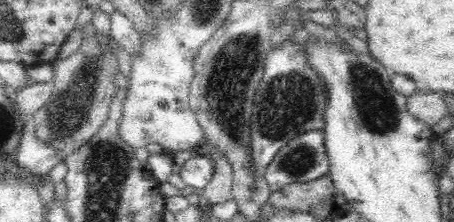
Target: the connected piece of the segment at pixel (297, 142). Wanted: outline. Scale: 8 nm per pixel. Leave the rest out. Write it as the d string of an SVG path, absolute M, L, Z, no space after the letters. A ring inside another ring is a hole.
M314 130L295 137L279 150L273 162L265 168L266 175L264 177L268 182L270 191L277 192L291 183L314 181L326 175L330 171L330 162L324 140L324 131Z

